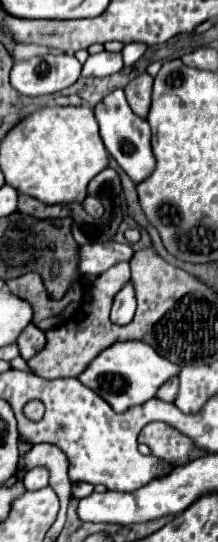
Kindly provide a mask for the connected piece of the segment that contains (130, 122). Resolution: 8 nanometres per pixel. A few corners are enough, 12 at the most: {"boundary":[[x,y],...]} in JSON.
{"boundary":[[123,89],[97,105],[109,155],[131,177],[155,169],[149,123]]}

